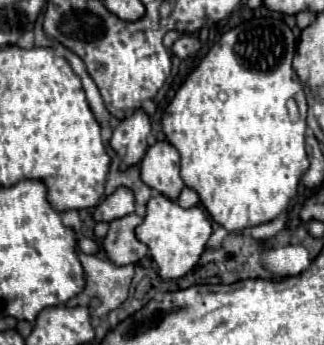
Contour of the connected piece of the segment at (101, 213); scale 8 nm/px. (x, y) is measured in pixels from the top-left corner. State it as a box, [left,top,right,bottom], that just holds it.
[96,187,134,221]

